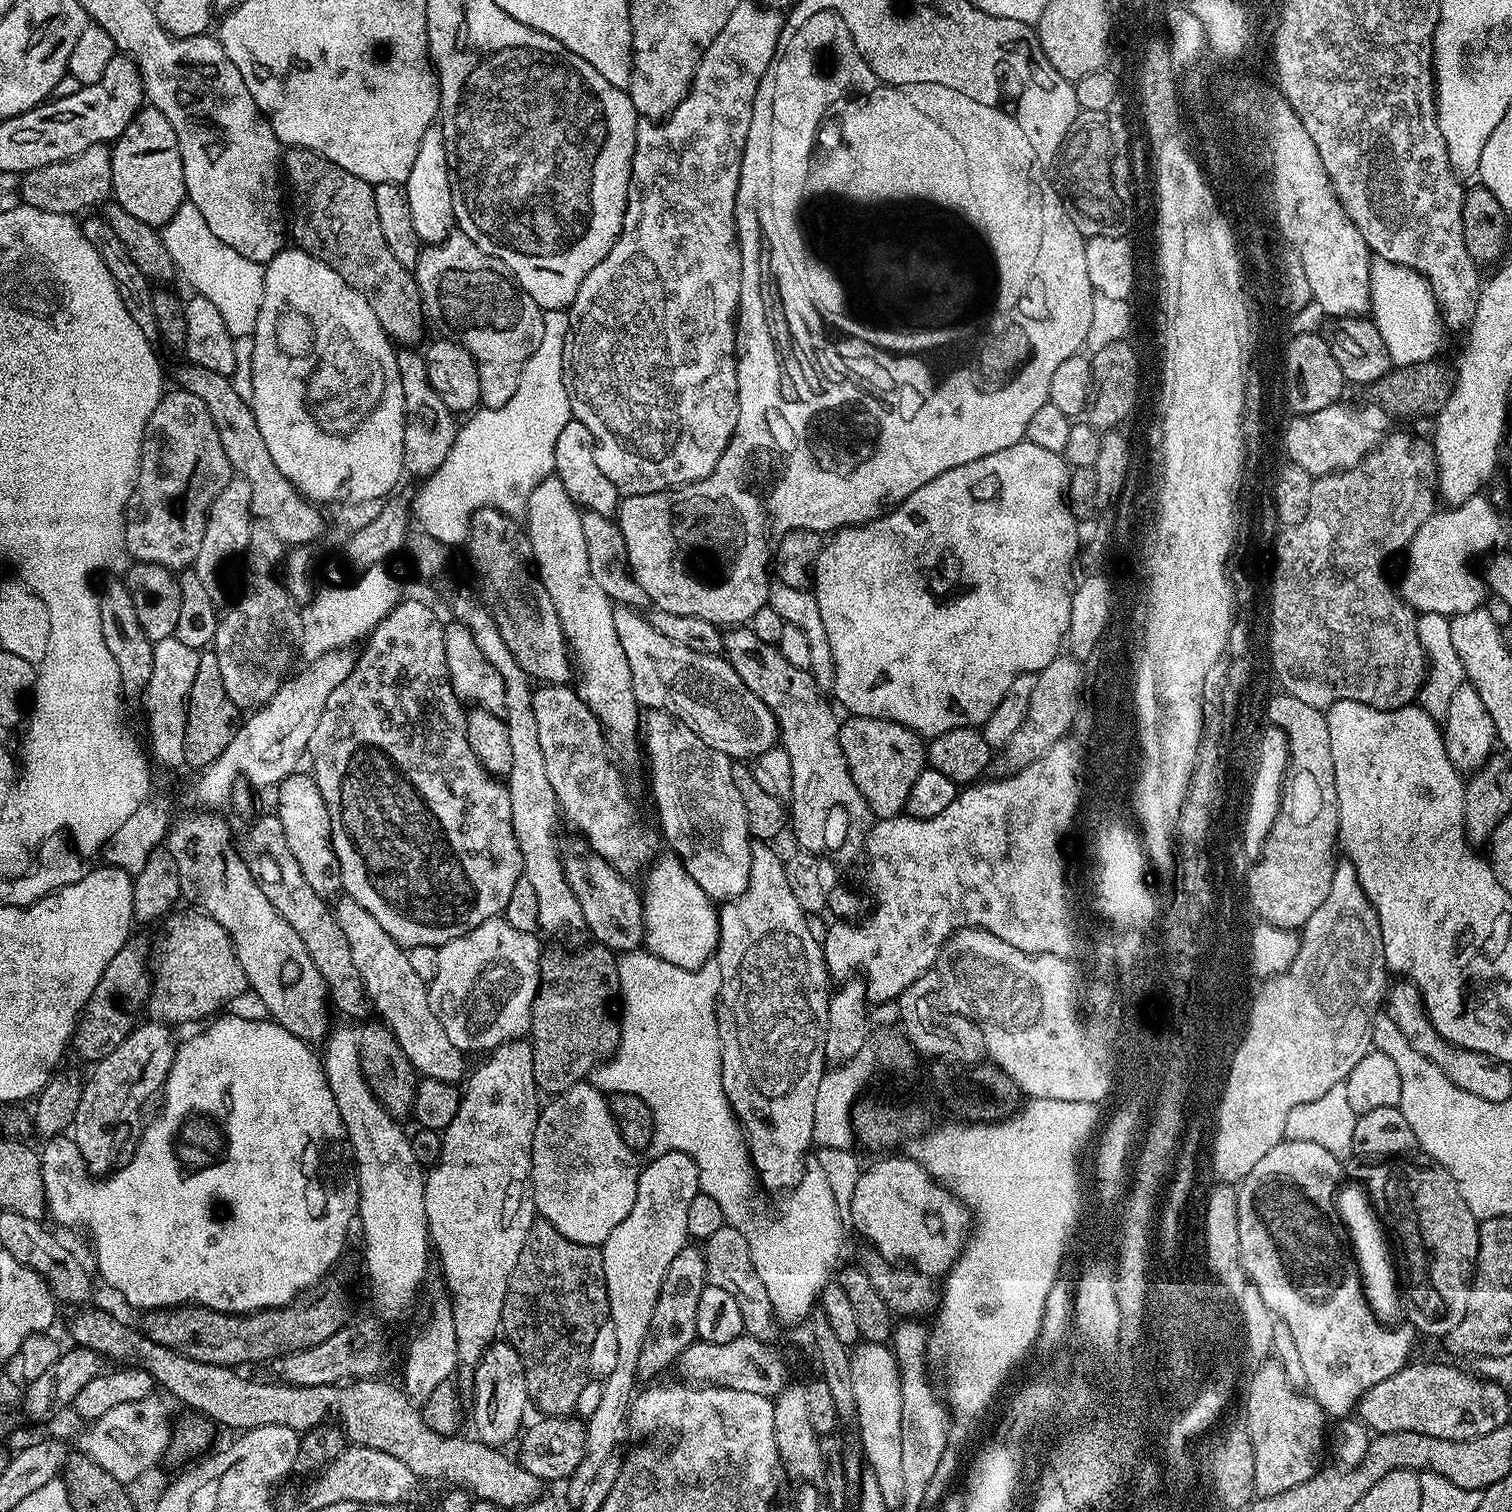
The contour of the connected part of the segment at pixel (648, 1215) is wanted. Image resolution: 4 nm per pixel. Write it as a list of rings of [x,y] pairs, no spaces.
[[[667,1152],[661,1156],[653,1155],[651,1159],[645,1168],[643,1165],[639,1169],[640,1177],[630,1214],[626,1214],[626,1218],[622,1218],[622,1222],[610,1230],[610,1238],[606,1238],[600,1248],[608,1295],[608,1319],[618,1337],[618,1366],[614,1366],[612,1373],[603,1377],[602,1398],[594,1414],[586,1419],[584,1460],[566,1484],[572,1506],[580,1505],[586,1494],[586,1486],[594,1482],[600,1467],[613,1459],[612,1451],[620,1435],[626,1432],[638,1385],[638,1354],[642,1354],[642,1346],[650,1330],[650,1318],[654,1318],[654,1306],[662,1290],[662,1278],[666,1278],[666,1270],[670,1270],[670,1262],[674,1262],[678,1250],[689,1243],[686,1214],[690,1210],[690,1202],[694,1202],[701,1192],[698,1166],[686,1154]]]

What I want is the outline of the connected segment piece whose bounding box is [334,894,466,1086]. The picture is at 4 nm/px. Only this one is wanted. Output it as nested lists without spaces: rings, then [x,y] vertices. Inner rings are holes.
[[[341,895],[336,902],[336,921],[338,926],[342,926],[342,934],[346,934],[350,954],[354,957],[354,966],[358,966],[358,974],[362,974],[368,1002],[375,1015],[377,1012],[380,1015],[377,1017],[392,1031],[394,1038],[398,1038],[402,1054],[410,1058],[412,1067],[421,1077],[459,1085],[466,1076],[465,1057],[457,1048],[452,1047],[450,1038],[446,1038],[446,1030],[442,1030],[442,1022],[434,1018],[434,1010],[430,1010],[428,1001],[428,985],[414,970],[414,966],[410,966],[408,952],[396,944],[394,938],[390,938],[390,934],[386,934],[386,930],[378,926],[374,914],[354,902],[352,896]]]

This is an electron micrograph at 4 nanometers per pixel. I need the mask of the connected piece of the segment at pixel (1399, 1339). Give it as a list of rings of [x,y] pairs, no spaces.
[[[1283,1139],[1278,1146],[1274,1146],[1274,1150],[1270,1150],[1270,1154],[1266,1154],[1266,1158],[1262,1158],[1262,1162],[1258,1162],[1258,1166],[1254,1166],[1254,1170],[1250,1170],[1248,1176],[1239,1181],[1236,1201],[1238,1202],[1240,1264],[1245,1267],[1245,1272],[1254,1287],[1258,1288],[1262,1302],[1273,1314],[1278,1314],[1279,1319],[1290,1330],[1290,1334],[1294,1334],[1294,1346],[1298,1346],[1298,1355],[1302,1358],[1302,1366],[1306,1369],[1306,1388],[1312,1399],[1320,1404],[1320,1409],[1329,1417],[1348,1418],[1357,1411],[1360,1399],[1374,1386],[1378,1386],[1378,1382],[1386,1382],[1386,1378],[1390,1378],[1402,1371],[1403,1368],[1408,1367],[1410,1363],[1408,1355],[1412,1352],[1412,1343],[1418,1340],[1418,1333],[1411,1326],[1393,1330],[1391,1327],[1380,1324],[1378,1318],[1371,1312],[1367,1298],[1364,1296],[1359,1266],[1350,1251],[1348,1234],[1336,1213],[1334,1197],[1342,1184],[1340,1168],[1342,1168],[1341,1161],[1336,1160],[1334,1154],[1330,1154],[1322,1146],[1318,1146],[1314,1142],[1294,1142]]]

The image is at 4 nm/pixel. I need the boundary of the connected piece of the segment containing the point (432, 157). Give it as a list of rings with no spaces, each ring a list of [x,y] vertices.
[[[439,123],[431,124],[422,134],[414,167],[406,181],[406,191],[410,202],[410,219],[414,222],[414,234],[418,234],[421,245],[441,244],[454,230],[452,199],[450,198],[450,174],[446,162],[446,142],[442,138]]]

